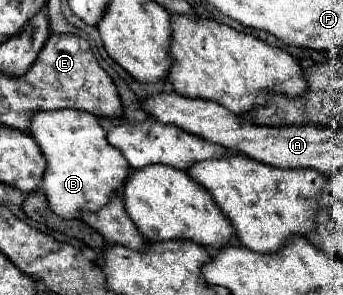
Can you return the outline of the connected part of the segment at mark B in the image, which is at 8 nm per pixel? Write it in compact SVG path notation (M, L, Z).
M36 111L30 117L30 135L46 159L42 191L50 209L64 219L80 217L80 211L98 211L108 203L110 193L118 191L128 177L130 165L120 151L106 141L106 131L88 111Z

